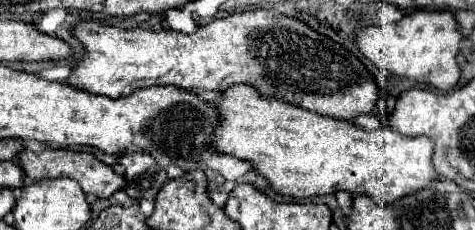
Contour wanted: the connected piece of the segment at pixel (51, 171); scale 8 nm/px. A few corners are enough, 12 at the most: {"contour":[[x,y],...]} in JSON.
{"contour":[[47,149],[17,155],[33,181],[69,177],[109,199],[125,177],[91,153]]}

